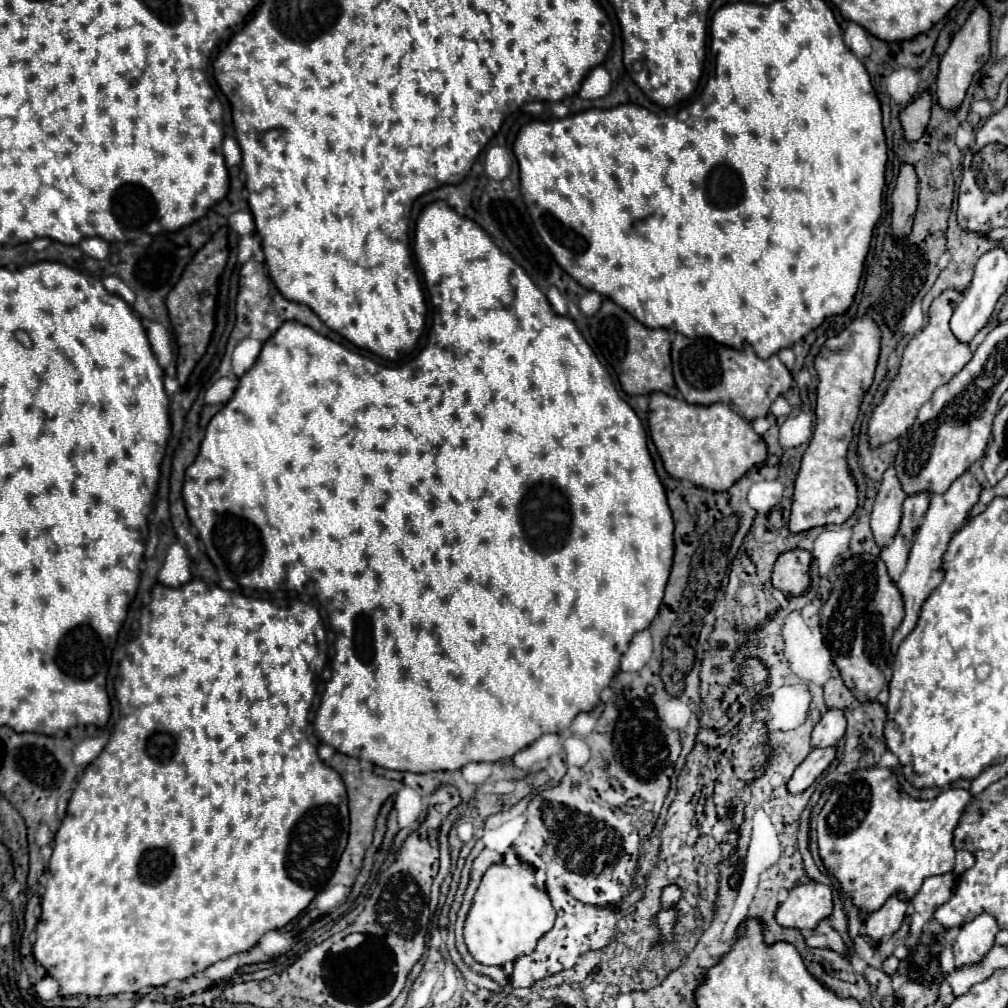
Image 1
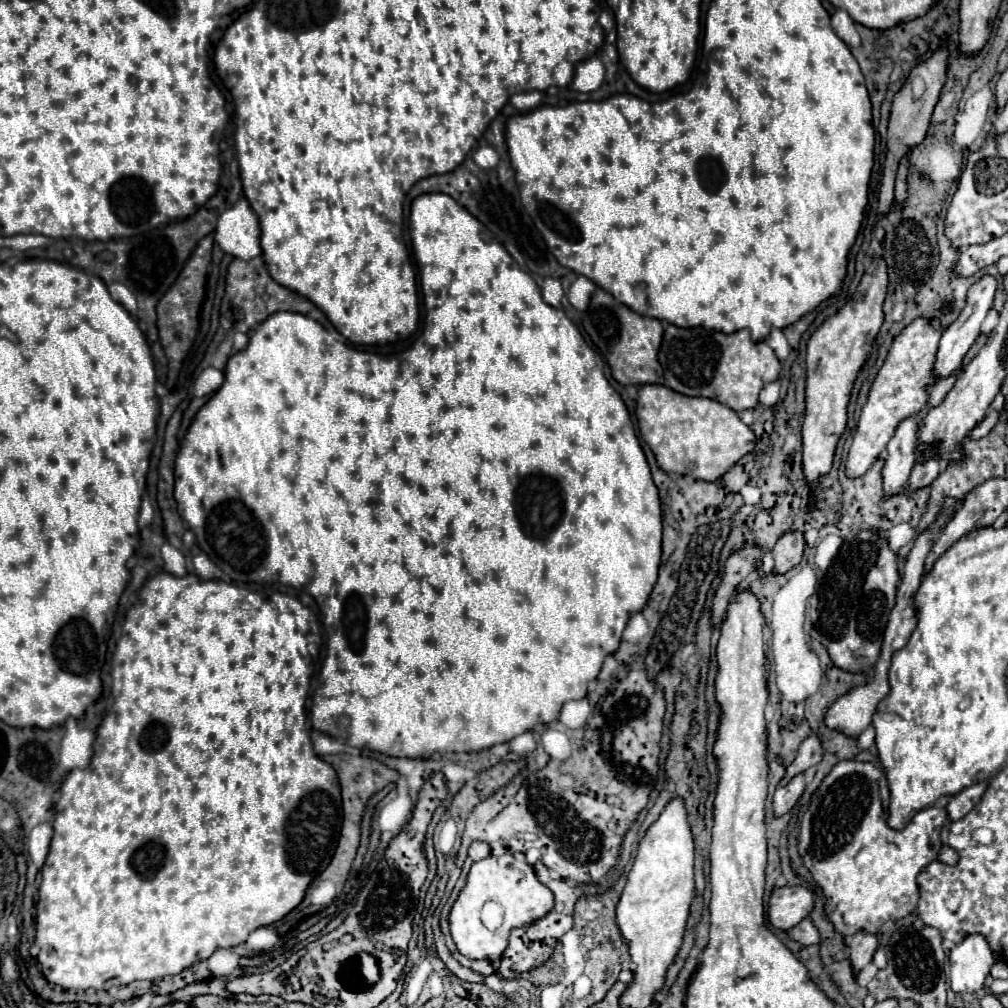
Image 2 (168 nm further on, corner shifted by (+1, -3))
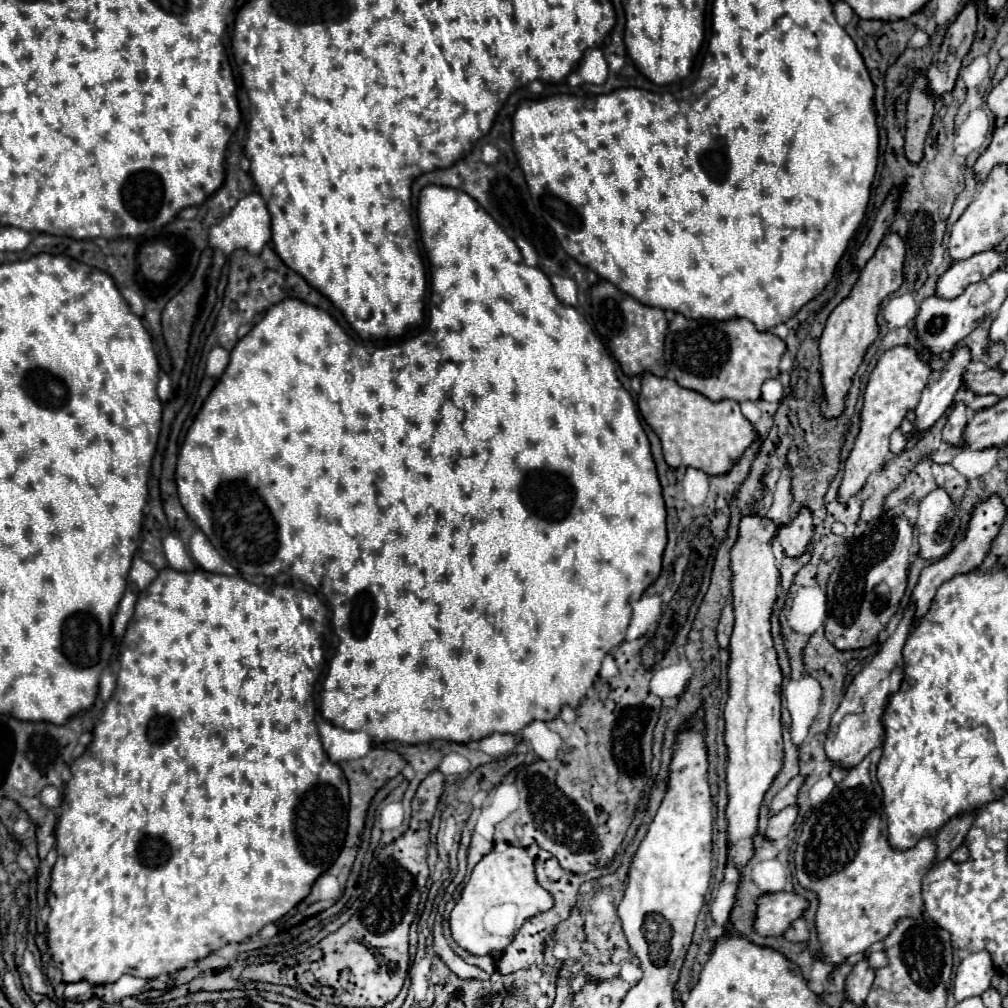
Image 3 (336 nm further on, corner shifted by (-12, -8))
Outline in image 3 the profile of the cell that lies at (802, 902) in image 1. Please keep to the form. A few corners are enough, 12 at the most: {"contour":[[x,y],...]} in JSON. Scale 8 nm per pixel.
{"contour":[[766,893],[758,901],[756,931],[784,935],[808,901],[798,893]]}

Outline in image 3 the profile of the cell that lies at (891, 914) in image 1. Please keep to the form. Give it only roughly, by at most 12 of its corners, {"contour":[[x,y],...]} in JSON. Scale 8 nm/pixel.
{"contour":[[868,959],[846,977],[846,995],[862,1005],[874,983]]}

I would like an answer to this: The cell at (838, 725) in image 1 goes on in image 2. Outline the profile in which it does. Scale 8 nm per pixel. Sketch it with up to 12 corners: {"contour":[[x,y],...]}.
{"contour":[[815,734],[801,744],[797,758],[781,778],[785,786],[793,776],[817,766],[823,746]]}

